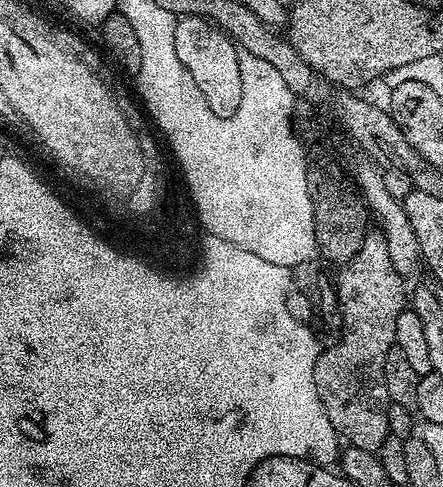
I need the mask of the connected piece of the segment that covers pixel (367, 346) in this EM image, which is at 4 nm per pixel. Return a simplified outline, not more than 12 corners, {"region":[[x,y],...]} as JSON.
{"region":[[379,230],[335,277],[340,341],[314,366],[337,437],[379,453],[406,311]]}

